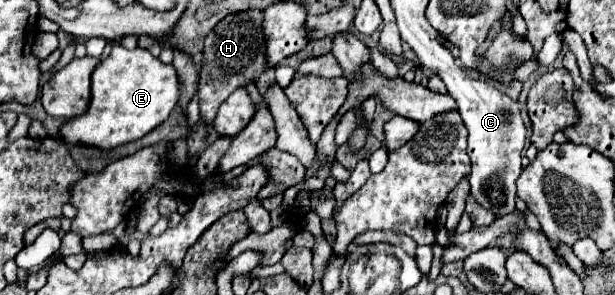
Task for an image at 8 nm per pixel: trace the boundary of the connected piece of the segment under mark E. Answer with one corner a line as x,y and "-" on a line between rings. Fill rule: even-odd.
115,44
111,54
97,64
91,74
89,110
77,118
67,118
59,128
57,138
71,146
93,146
113,150
137,138
143,138
171,114
179,100
179,80
173,66
159,62
149,50
125,50

